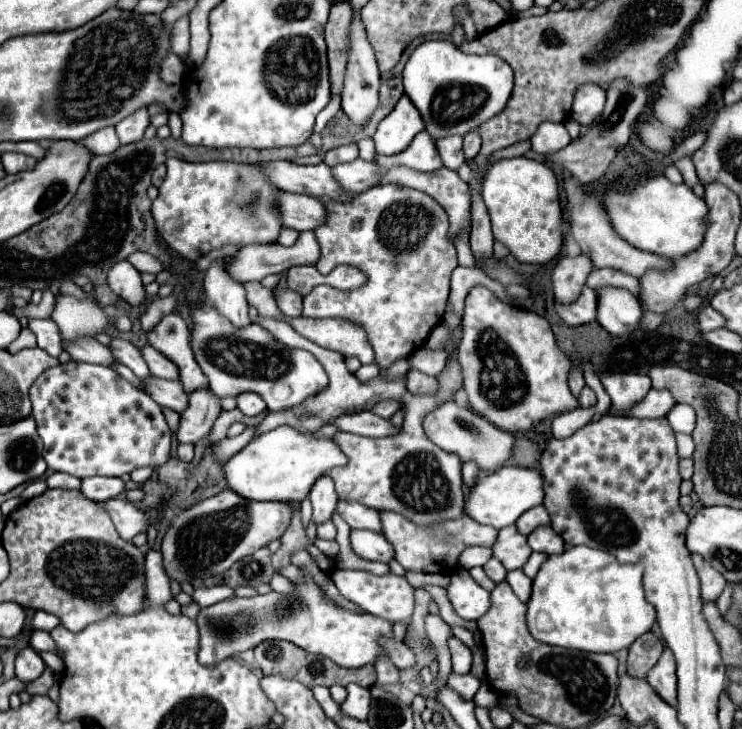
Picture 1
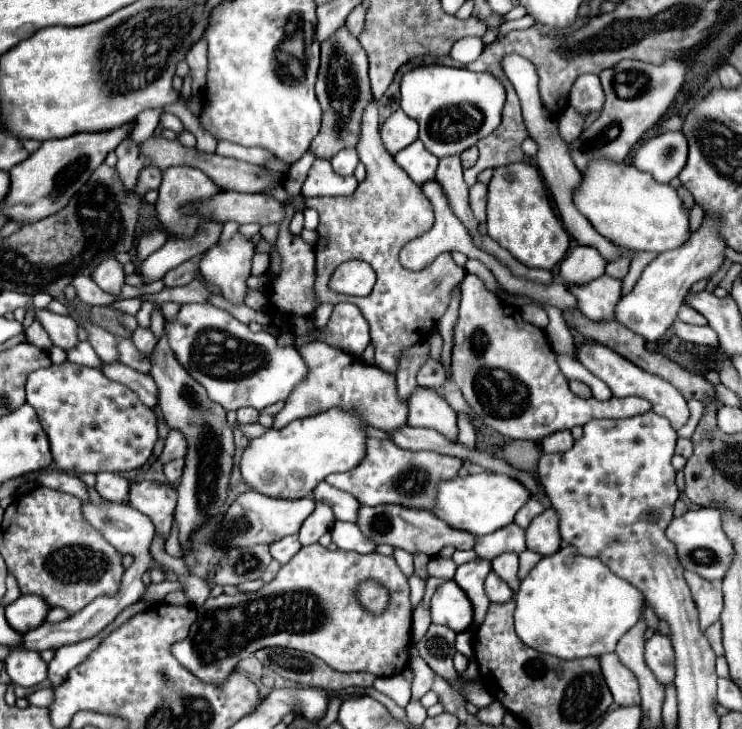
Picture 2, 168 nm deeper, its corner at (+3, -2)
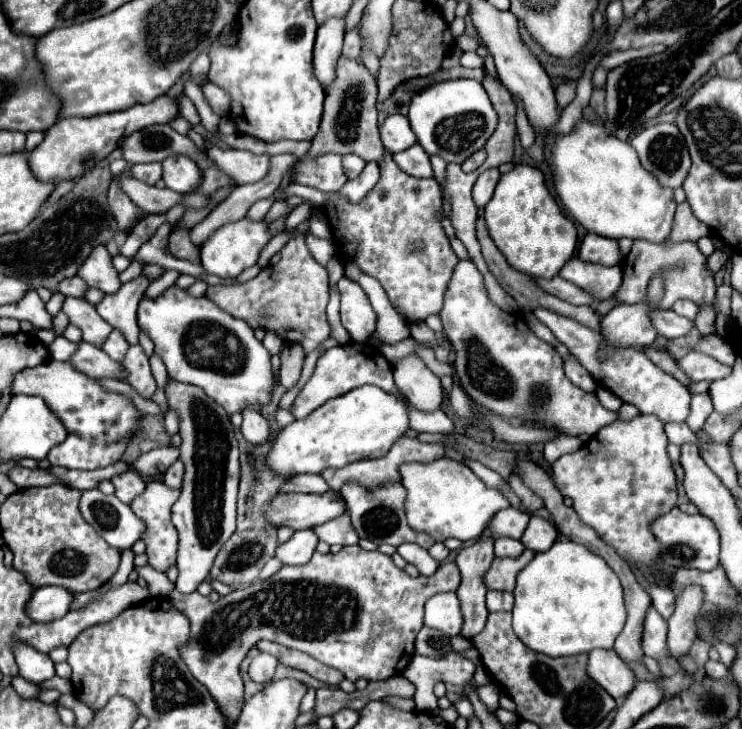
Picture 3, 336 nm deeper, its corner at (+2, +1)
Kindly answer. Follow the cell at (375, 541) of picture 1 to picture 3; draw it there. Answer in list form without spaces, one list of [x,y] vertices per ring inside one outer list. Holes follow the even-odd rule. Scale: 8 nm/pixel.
[[[342,514],[340,518],[328,520],[322,526],[316,526],[314,532],[318,534],[320,540],[328,542],[328,544],[340,544],[340,546],[348,546],[348,544],[358,544],[358,534],[352,528],[348,514]]]

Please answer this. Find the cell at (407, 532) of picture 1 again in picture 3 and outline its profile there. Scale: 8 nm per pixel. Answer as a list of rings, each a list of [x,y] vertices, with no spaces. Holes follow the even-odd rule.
[[[344,484],[344,488],[340,490],[344,502],[346,502],[346,508],[348,508],[348,514],[352,518],[352,526],[356,528],[358,536],[360,538],[368,538],[372,542],[376,542],[378,546],[380,544],[392,544],[392,546],[400,546],[404,542],[416,542],[420,546],[424,546],[426,550],[436,542],[430,534],[426,532],[416,532],[408,526],[406,522],[406,512],[404,512],[404,500],[406,500],[406,488],[400,486],[400,484],[388,484],[388,486],[382,486],[378,490],[364,490],[356,484]]]

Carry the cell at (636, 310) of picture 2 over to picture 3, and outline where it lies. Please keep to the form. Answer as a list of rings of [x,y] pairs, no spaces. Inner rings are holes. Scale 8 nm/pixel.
[[[656,274],[646,290],[646,300],[638,304],[618,304],[606,316],[602,324],[602,336],[610,346],[620,348],[646,348],[650,346],[658,332],[652,324],[650,314],[660,310],[660,300],[664,296],[664,276]]]

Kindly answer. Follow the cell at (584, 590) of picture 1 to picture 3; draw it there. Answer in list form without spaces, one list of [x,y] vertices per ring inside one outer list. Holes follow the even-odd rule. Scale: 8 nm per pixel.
[[[556,542],[518,574],[514,588],[514,634],[532,650],[548,656],[574,656],[596,648],[610,650],[626,624],[624,588],[604,558],[576,542]]]

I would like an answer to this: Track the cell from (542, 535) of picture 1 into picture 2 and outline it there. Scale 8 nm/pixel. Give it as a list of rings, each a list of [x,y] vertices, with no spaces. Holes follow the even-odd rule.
[[[545,509],[527,527],[527,549],[539,555],[553,555],[561,547],[559,519],[555,509]]]

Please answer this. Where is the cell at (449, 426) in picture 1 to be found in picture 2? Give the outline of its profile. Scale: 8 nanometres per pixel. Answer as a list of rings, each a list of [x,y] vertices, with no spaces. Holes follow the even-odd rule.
[[[417,387],[407,403],[411,427],[429,427],[451,441],[457,439],[457,413],[449,407],[445,397],[437,393],[437,389]]]

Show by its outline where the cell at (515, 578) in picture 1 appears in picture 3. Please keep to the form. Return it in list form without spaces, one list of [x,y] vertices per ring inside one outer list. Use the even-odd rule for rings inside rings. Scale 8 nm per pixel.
[[[498,538],[494,542],[494,552],[498,558],[516,558],[524,552],[524,544],[512,538]]]

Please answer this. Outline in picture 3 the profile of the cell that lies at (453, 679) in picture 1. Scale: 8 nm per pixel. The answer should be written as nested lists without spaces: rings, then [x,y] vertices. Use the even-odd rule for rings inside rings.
[[[424,626],[416,638],[416,654],[428,656],[428,658],[444,658],[446,654],[452,652],[450,636],[446,636],[440,630]]]

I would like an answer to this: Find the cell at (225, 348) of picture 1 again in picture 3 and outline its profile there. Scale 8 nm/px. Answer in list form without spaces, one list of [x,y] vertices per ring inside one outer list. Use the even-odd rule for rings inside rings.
[[[174,286],[156,300],[142,298],[138,312],[138,324],[152,338],[170,378],[200,386],[228,414],[270,402],[278,376],[270,364],[270,352],[244,320],[230,316],[204,296],[194,298]]]

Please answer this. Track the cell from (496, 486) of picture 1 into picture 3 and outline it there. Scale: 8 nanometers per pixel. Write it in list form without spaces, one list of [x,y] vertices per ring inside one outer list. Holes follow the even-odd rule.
[[[440,458],[432,464],[404,464],[400,468],[402,486],[406,488],[406,516],[410,528],[428,532],[436,542],[446,538],[476,540],[492,516],[510,506],[510,500],[498,488],[488,488],[466,466],[452,458]]]

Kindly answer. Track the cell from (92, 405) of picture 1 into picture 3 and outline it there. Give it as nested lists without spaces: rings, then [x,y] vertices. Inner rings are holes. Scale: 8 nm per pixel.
[[[48,360],[40,366],[26,368],[16,374],[12,384],[14,394],[40,396],[46,406],[60,418],[68,434],[78,434],[88,444],[116,444],[132,436],[138,428],[138,410],[124,394],[108,392],[98,384],[96,378],[72,368],[70,362]]]

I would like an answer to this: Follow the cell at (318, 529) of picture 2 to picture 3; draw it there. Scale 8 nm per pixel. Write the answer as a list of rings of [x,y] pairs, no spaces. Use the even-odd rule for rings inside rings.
[[[298,530],[294,532],[294,536],[280,544],[276,548],[276,558],[282,564],[304,564],[312,558],[312,552],[316,550],[318,544],[318,536],[314,530]]]

